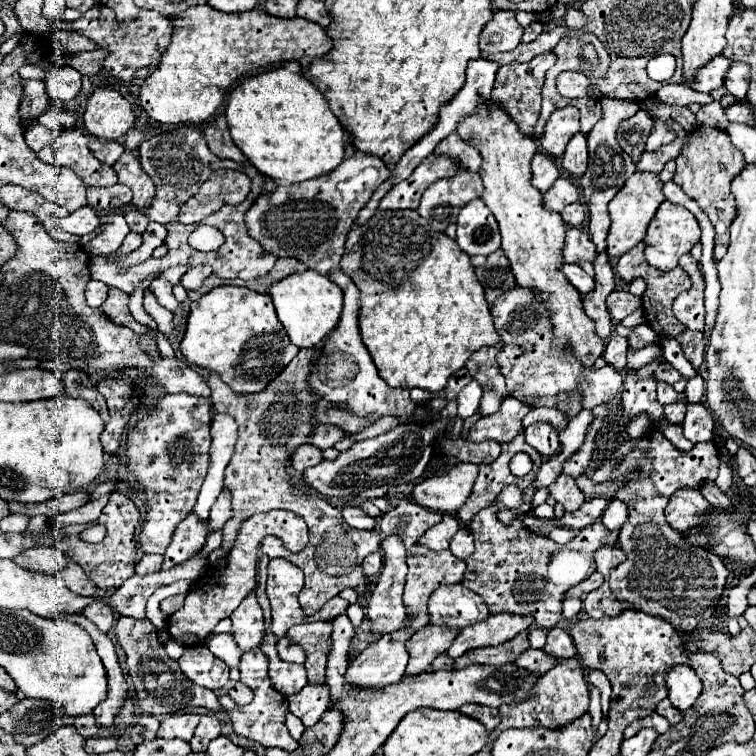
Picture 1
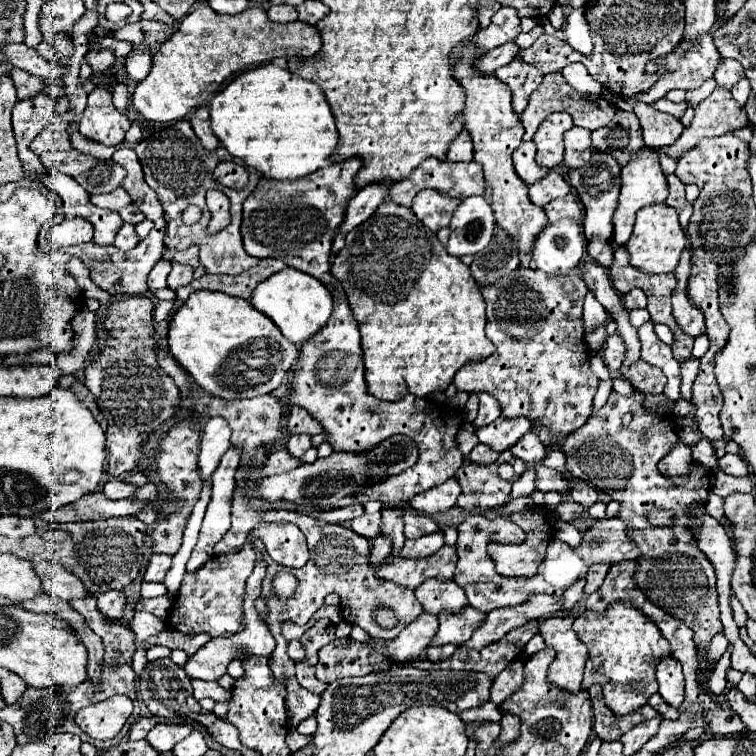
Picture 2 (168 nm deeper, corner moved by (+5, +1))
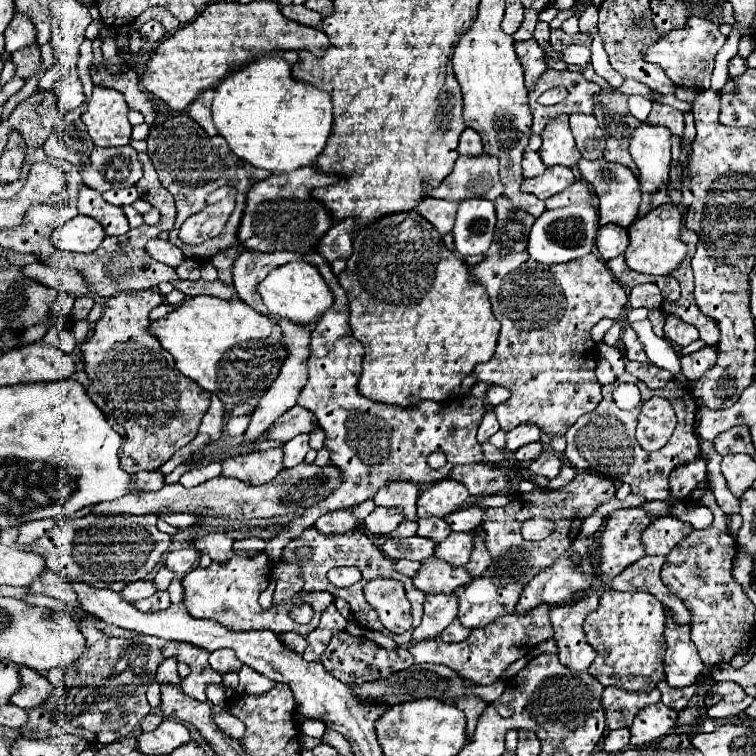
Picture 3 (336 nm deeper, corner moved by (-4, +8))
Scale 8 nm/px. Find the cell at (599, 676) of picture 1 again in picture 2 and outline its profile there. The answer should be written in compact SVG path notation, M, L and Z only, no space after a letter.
M590 687L588 689L590 693L590 701L592 701L592 711L594 711L594 733L602 739L602 741L616 741L620 739L620 735L624 735L628 729L632 729L634 725L646 721L646 719L652 719L652 717L658 717L658 711L650 705L642 705L640 709L636 709L634 713L630 715L622 715L618 719L618 715L614 715L603 701L602 688Z

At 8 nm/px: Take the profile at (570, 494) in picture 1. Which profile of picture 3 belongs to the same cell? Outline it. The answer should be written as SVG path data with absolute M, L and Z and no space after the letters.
M541 454L537 460L533 460L529 464L529 470L533 474L539 474L539 476L545 476L545 478L555 478L561 470L561 460L555 456L555 454Z

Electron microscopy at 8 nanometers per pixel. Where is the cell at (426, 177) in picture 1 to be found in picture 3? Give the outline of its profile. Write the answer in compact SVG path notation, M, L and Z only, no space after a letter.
M489 154L459 156L457 162L455 162L453 172L439 184L439 188L429 188L429 184L425 184L425 192L429 196L445 198L445 200L455 200L455 202L461 202L465 198L475 198L475 196L477 198L495 200L503 192L503 184L499 180L499 162L497 162L495 156L489 156Z

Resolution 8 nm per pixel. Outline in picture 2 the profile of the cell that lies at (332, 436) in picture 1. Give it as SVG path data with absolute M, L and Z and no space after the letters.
M292 435L286 439L284 449L292 455L292 457L302 457L306 453L306 449L310 449L310 435Z

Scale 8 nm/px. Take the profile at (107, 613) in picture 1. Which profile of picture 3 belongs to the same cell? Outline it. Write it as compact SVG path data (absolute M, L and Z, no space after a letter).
M137 580L137 582L133 582L133 584L127 584L119 594L121 594L121 598L123 600L127 600L127 602L137 602L137 600L143 600L143 598L149 598L149 596L153 596L155 594L155 586L153 586L153 582L151 580Z

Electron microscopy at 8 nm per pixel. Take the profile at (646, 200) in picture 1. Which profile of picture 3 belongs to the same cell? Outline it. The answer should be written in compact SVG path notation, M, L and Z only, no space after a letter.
M643 122L629 144L629 152L639 168L639 182L641 182L641 204L639 204L639 212L637 216L645 216L649 210L669 202L669 164L671 164L671 132L663 126L651 126L647 122Z

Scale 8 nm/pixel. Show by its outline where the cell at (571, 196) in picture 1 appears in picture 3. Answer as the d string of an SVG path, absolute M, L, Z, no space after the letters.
M551 166L547 168L541 176L529 178L523 182L521 190L535 194L539 200L547 200L549 196L565 190L575 182L575 174L571 168L561 168L561 166Z

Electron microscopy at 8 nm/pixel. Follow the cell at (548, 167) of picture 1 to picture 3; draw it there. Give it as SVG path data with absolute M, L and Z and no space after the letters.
M531 136L525 148L525 154L523 154L523 176L525 178L539 176L547 168L539 158L539 146L541 146L541 136Z

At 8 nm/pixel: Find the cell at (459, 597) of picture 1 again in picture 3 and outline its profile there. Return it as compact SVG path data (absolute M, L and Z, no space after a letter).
M427 558L413 578L413 584L425 594L453 594L457 586L469 584L473 578L465 572L465 568L449 566L443 560Z

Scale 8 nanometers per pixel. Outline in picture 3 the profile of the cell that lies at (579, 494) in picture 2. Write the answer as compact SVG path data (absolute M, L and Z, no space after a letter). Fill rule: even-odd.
M577 472L575 478L561 490L539 488L529 494L519 494L503 508L489 508L483 516L483 528L487 532L485 546L491 552L493 562L481 578L475 578L467 586L457 588L457 592L455 592L457 600L459 600L459 616L457 618L461 620L461 624L471 630L485 628L493 620L513 612L525 584L535 574L539 574L541 570L551 566L561 554L565 554L581 530L581 522L593 514L595 506L609 502L613 496L615 496L615 484L611 478L593 474L593 472ZM539 515L554 521L553 534L539 542L523 540L523 536L519 532L521 524L527 518L535 518ZM465 592L471 592L473 598L467 596Z

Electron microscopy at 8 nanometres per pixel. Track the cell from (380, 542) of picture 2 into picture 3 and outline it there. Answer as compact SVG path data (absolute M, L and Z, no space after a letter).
M405 520L405 522L401 522L389 536L395 538L395 540L401 540L401 538L413 536L415 532L417 532L417 522L413 522L413 520Z

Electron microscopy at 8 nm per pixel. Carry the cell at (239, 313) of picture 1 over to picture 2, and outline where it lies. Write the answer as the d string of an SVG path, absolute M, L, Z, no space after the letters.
M194 291L172 315L168 349L206 393L228 401L272 393L298 357L298 347L288 343L276 331L276 325L264 319L246 299L216 291Z

